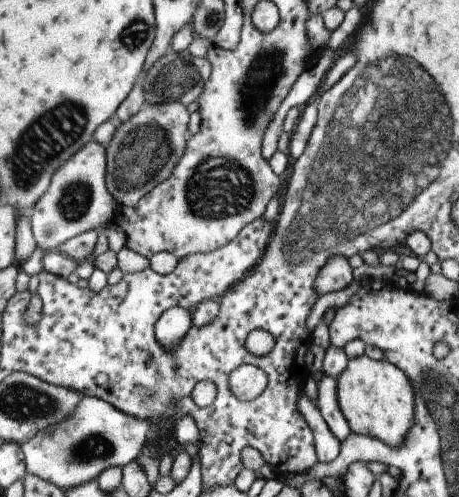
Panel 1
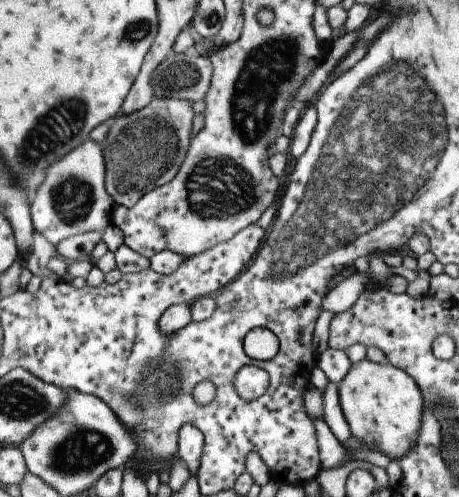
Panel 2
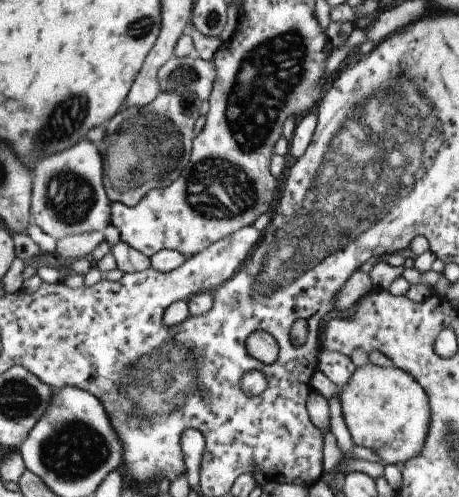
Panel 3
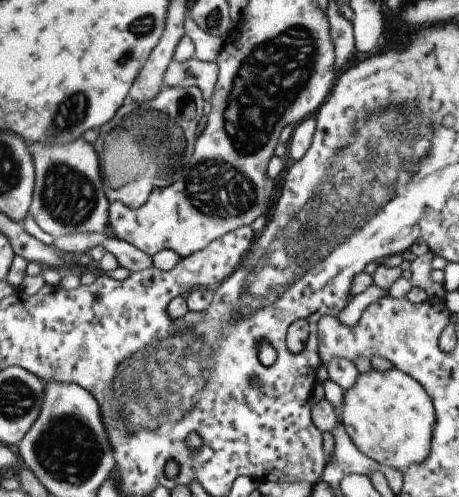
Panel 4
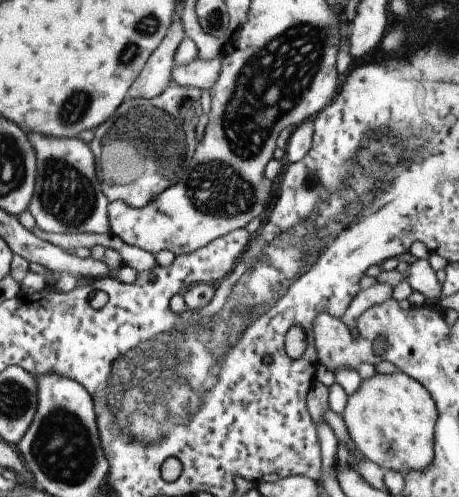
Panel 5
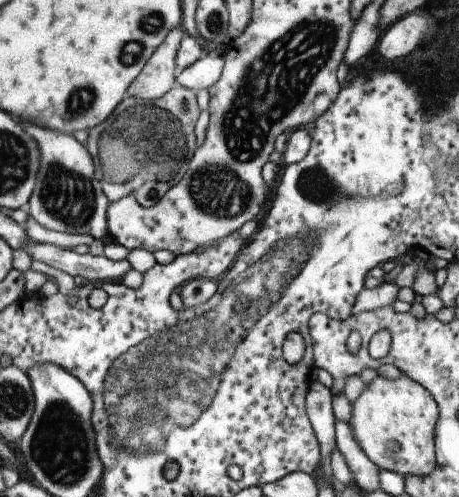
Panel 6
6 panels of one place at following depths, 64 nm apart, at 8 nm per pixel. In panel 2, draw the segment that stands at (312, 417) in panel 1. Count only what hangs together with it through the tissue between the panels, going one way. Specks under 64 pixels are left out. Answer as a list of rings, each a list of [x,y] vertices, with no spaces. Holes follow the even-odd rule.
[[[313,418],[313,428],[315,428],[315,438],[317,438],[317,456],[319,456],[319,464],[321,470],[331,470],[335,468],[341,460],[345,460],[347,456],[353,456],[359,462],[367,462],[371,466],[379,466],[379,468],[387,468],[387,464],[391,462],[385,454],[375,452],[375,450],[367,450],[367,448],[359,448],[353,454],[347,452],[341,442],[333,436],[331,428],[325,424],[323,418]]]

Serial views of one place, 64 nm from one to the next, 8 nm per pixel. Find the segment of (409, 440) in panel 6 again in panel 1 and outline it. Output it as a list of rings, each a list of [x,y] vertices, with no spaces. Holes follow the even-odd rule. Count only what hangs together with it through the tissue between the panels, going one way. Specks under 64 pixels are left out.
[[[367,356],[351,358],[345,372],[337,376],[337,404],[345,416],[351,432],[361,436],[379,438],[391,448],[399,448],[405,442],[405,434],[413,426],[415,416],[415,392],[409,378],[391,362],[369,360]]]

